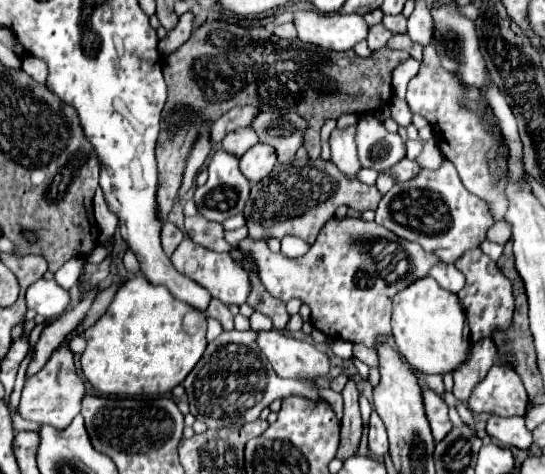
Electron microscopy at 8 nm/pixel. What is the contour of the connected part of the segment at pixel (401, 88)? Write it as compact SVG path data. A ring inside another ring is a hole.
M408 59L406 63L400 63L394 71L394 81L392 81L392 87L394 87L394 93L400 95L400 99L406 99L406 85L410 81L410 77L420 69L420 61L416 59Z

